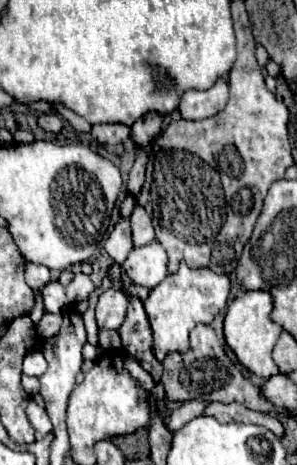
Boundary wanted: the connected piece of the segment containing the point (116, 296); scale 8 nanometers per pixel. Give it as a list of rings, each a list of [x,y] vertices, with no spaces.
[[[106,289],[96,303],[96,321],[100,329],[118,329],[126,317],[128,299],[120,289]]]

